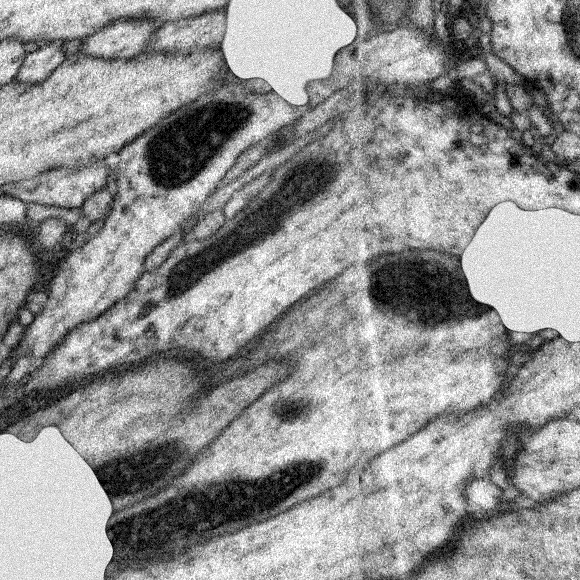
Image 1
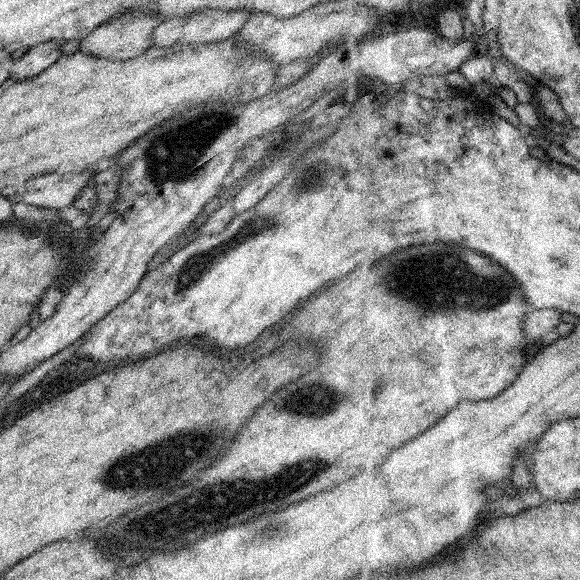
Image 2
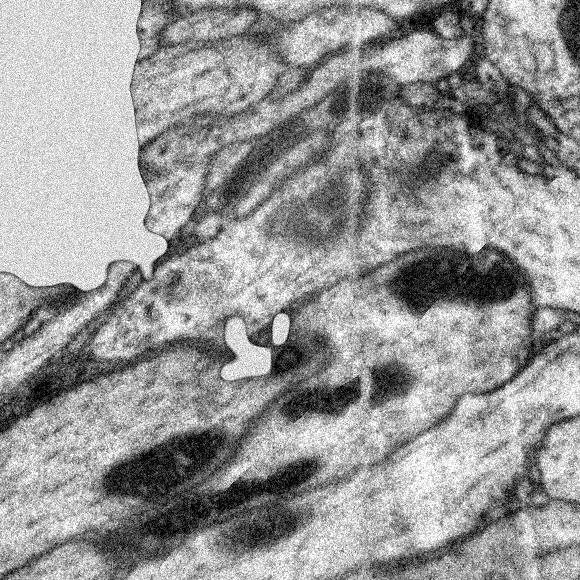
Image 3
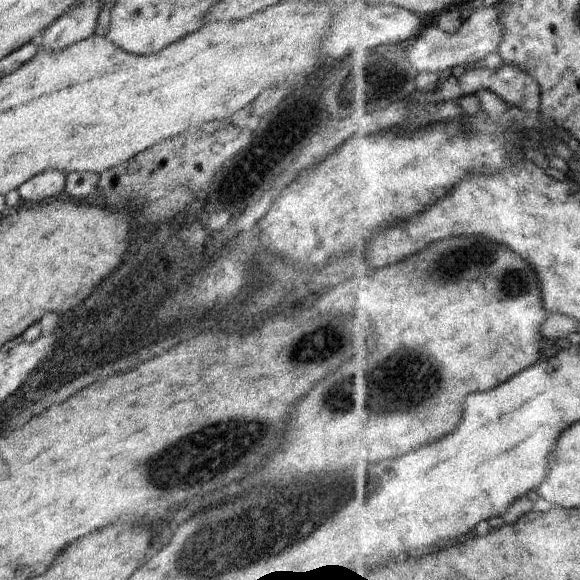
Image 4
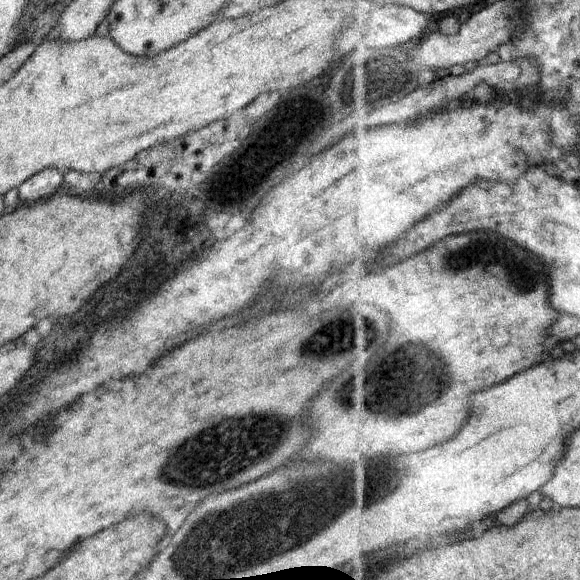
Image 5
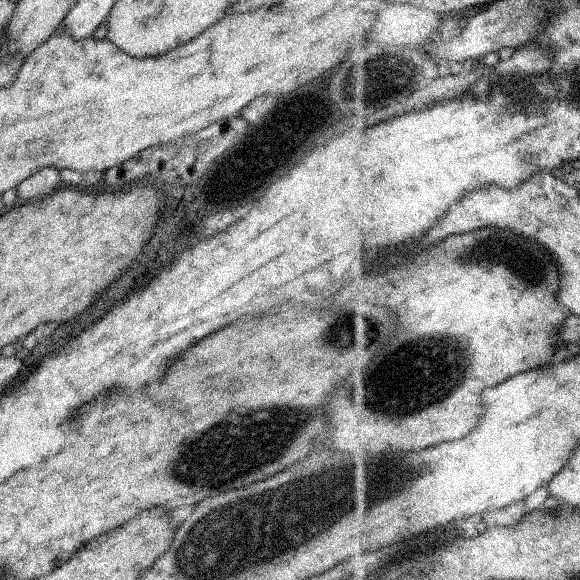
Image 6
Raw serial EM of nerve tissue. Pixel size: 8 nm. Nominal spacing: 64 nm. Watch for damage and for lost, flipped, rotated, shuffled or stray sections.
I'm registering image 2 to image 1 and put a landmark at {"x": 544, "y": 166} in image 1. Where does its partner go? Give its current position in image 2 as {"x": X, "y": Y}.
{"x": 552, "y": 163}

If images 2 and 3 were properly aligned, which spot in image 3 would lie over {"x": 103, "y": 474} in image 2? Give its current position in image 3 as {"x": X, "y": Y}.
{"x": 89, "y": 483}

